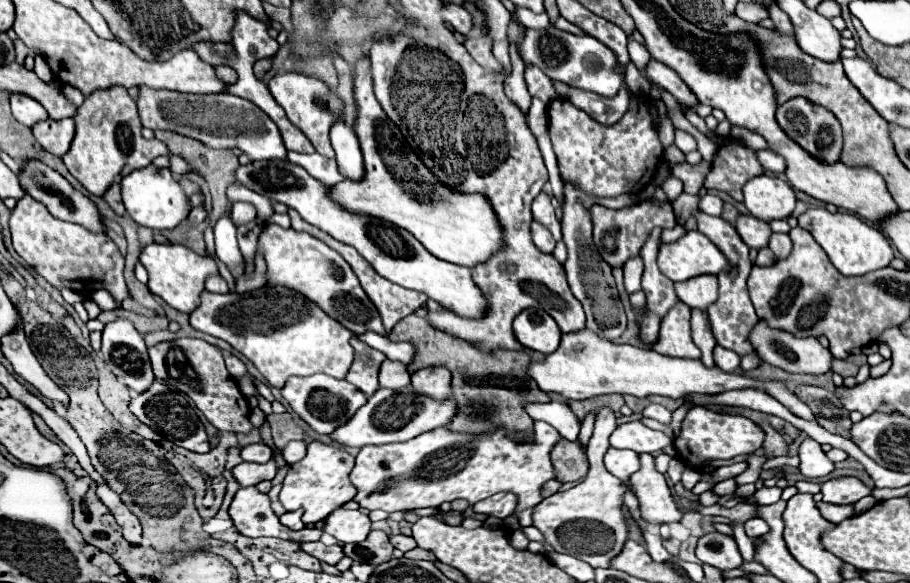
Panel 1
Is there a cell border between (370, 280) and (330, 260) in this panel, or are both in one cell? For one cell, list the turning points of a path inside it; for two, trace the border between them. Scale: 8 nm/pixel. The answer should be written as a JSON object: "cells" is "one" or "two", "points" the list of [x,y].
{"cells":"two","points":[[303,232],[322,240],[329,248],[336,250],[349,263],[353,272],[357,275],[363,290],[375,303],[382,318]]}

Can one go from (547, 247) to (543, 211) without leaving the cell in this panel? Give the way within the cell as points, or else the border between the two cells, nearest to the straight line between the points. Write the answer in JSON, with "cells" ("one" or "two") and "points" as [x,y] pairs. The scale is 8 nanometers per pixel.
{"cells":"two","points":[[537,222],[540,222],[541,224],[543,224],[544,227],[547,227],[548,231],[551,231],[553,238],[555,238],[556,240],[556,243]]}

